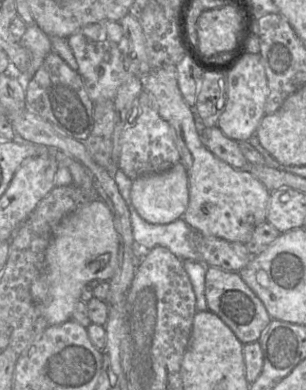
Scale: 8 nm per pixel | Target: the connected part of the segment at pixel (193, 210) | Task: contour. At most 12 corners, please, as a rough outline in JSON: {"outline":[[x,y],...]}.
{"outline":[[176,66],[141,76],[172,129],[194,231],[246,244],[270,192],[201,142]]}

